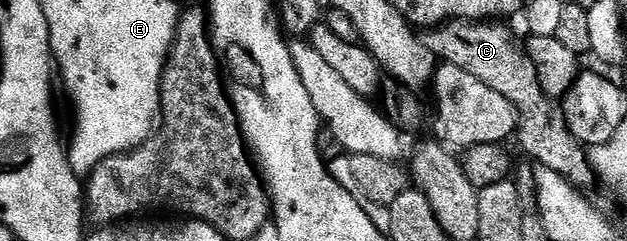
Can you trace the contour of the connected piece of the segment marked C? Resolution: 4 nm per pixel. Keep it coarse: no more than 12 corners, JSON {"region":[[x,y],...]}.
{"region":[[502,22],[425,33],[518,112],[516,140],[575,186],[595,183],[561,103]]}

